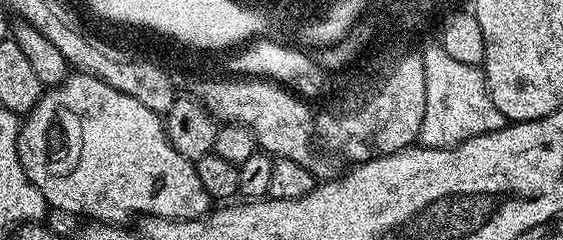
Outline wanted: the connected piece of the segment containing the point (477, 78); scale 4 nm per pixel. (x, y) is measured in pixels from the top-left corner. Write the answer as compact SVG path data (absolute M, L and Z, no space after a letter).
M433 43L421 53L423 71L427 79L427 107L423 111L420 144L427 149L452 149L468 137L478 137L507 124L495 107L485 87L485 74L478 66L459 63Z

